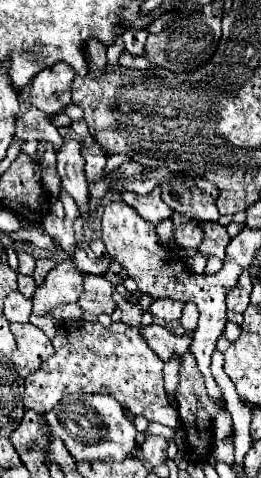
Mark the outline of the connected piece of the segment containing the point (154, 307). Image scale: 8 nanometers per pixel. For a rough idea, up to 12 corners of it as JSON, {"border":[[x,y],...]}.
{"border":[[171,298],[155,300],[149,306],[155,318],[179,320],[183,302]]}

